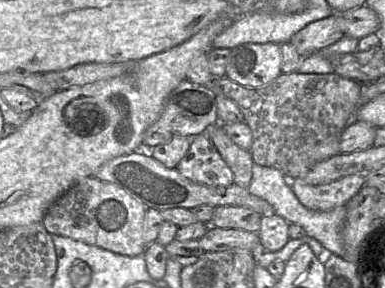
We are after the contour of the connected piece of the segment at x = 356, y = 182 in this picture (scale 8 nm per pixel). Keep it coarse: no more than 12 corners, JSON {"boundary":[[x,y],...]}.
{"boundary":[[348,175],[291,188],[302,205],[315,211],[345,206],[365,185],[367,175]]}

